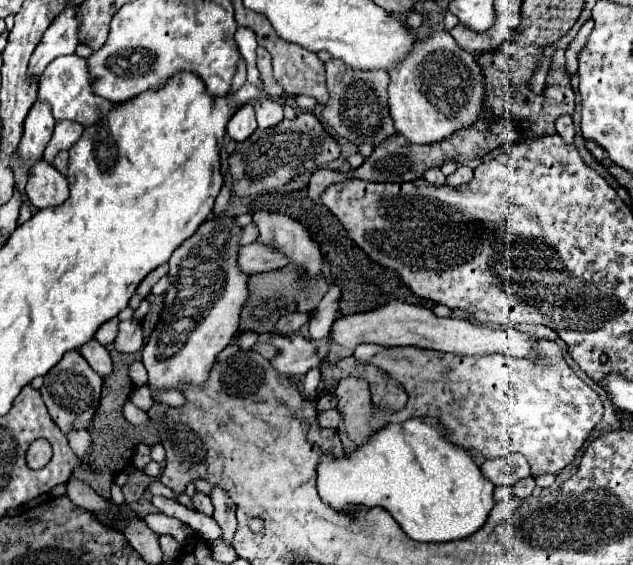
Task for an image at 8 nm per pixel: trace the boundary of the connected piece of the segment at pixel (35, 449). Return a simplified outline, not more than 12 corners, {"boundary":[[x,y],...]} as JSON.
{"boundary":[[37,439],[27,451],[29,465],[51,461],[49,441]]}

